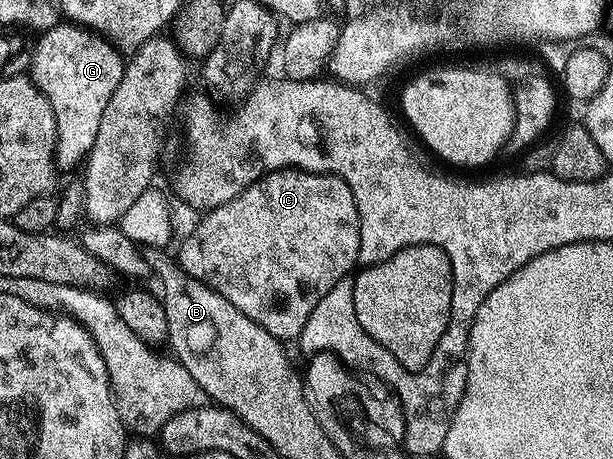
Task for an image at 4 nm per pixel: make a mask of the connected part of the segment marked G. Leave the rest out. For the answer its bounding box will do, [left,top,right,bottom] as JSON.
[28,22,126,169]

